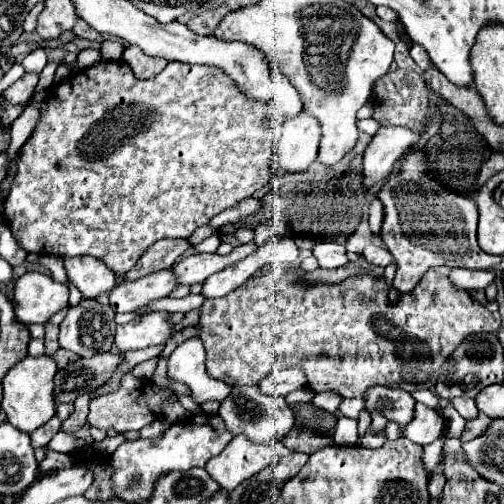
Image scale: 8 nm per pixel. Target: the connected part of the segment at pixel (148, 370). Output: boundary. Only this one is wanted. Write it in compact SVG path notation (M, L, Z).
M149 359L149 361L145 361L145 363L135 365L135 367L133 367L133 375L143 377L143 379L145 379L145 377L151 379L153 373L155 373L155 369L157 369L157 359Z

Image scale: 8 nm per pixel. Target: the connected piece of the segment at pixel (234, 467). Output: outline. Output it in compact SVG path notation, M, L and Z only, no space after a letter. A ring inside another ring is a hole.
M239 435L235 437L221 455L213 457L205 471L227 491L235 489L245 479L253 477L279 457L269 445L257 445L251 443L247 437Z

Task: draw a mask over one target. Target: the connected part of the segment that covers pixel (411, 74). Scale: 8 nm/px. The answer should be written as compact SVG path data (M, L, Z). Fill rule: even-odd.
M395 69L389 71L383 79L375 83L375 95L373 95L373 119L381 125L399 125L407 127L419 133L425 133L427 129L423 127L425 115L429 109L429 93L427 85L417 71L407 71L407 69Z

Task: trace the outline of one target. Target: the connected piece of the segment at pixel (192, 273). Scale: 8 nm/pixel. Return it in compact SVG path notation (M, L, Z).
M249 243L249 245L237 245L229 255L217 255L217 253L197 253L197 255L189 255L185 259L181 259L179 263L175 263L171 267L175 279L179 285L193 285L193 283L203 283L209 275L223 271L225 267L237 263L239 259L247 257L249 253L253 253L257 249L257 245Z

